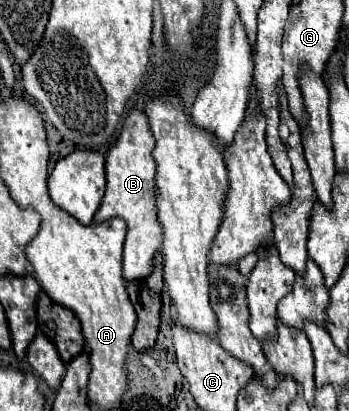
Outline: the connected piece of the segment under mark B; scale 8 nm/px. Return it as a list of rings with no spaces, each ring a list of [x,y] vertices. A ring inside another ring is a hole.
[[[132,109],[130,117],[124,121],[120,137],[114,147],[110,147],[106,155],[106,195],[94,215],[94,223],[104,223],[106,219],[120,217],[127,225],[127,234],[123,249],[123,275],[126,281],[144,279],[154,269],[154,255],[162,251],[162,223],[156,217],[156,163],[152,157],[154,139],[148,127],[148,117]]]

